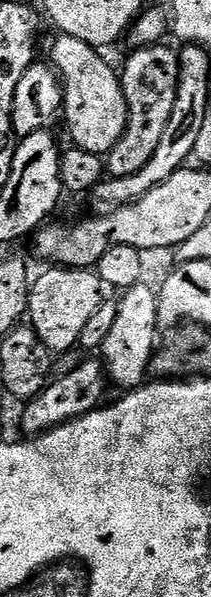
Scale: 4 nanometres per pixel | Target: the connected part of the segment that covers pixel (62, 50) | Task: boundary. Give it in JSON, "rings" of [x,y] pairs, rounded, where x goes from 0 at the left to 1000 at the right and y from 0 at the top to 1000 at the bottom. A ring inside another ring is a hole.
{"rings":[[[275,57],[237,77],[232,109],[284,126],[303,146],[303,198],[332,216],[332,231],[374,251],[412,251],[441,258],[517,260],[521,250],[588,228],[607,201],[607,174],[588,168],[588,147],[564,119],[540,117],[479,97],[469,85],[441,77],[398,74],[398,67],[360,67],[318,57]]]}

